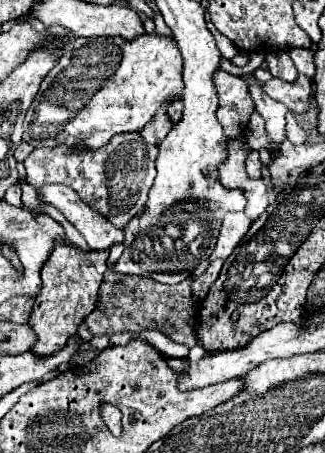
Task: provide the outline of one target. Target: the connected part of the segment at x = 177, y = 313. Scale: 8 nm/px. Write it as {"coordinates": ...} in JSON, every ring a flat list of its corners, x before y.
{"coordinates":[[107,270,101,294,99,294,99,306,93,310,85,324,87,328,97,334,117,334,125,330,159,330,169,340,177,344,185,344,193,348,195,342,195,322,199,322,199,308,193,302,191,290,185,290,185,282,177,286,157,286,155,280,147,276,131,276,131,274,119,274,113,270]]}

